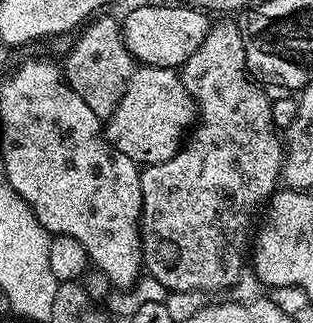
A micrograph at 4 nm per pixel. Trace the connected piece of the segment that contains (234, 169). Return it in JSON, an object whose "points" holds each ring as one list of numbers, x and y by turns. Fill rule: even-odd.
{"points":[[194,92,192,99,196,101,199,124,189,133,183,146,166,162,145,165,140,173,140,189,142,190,143,210,140,216,140,243,143,250,143,267,145,271,167,291,207,291,222,290,230,287,240,276,242,266,246,264,250,230,247,228,252,220,251,216,271,197,277,189,282,176,284,144,278,140,278,132,273,122,273,110,268,116,260,116,260,112,244,112,244,104,232,104,236,96,208,96,208,92]]}

